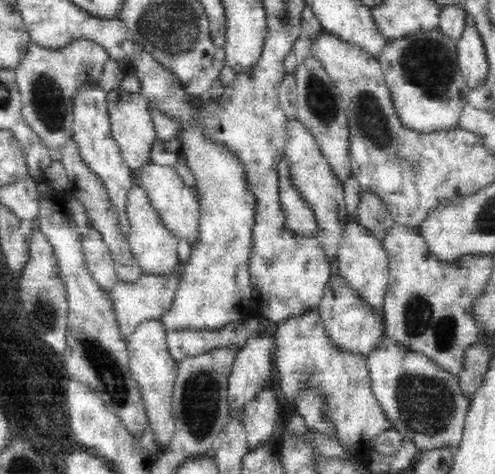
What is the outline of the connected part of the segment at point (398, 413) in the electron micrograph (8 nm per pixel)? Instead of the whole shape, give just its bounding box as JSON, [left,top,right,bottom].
[362,337,470,449]

